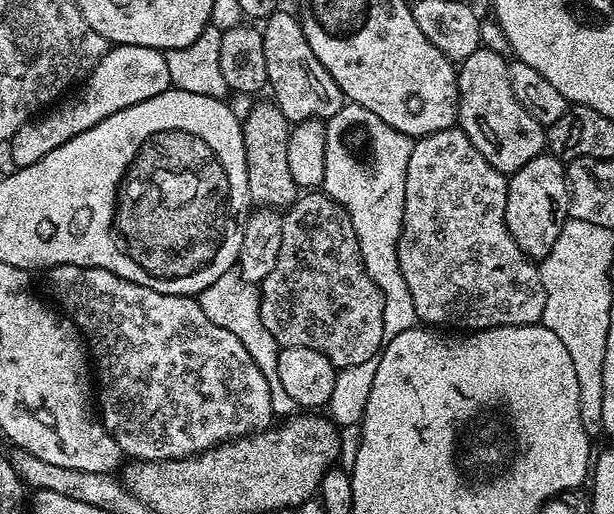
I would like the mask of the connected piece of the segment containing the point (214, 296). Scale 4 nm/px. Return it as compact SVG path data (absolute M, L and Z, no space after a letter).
M230 270L227 274L219 274L219 278L211 282L211 286L204 288L199 293L199 299L203 306L203 314L207 314L207 318L211 318L215 326L223 326L223 330L231 330L231 334L235 334L235 338L243 342L247 354L255 358L255 366L263 370L267 378L267 386L273 392L274 397L284 397L283 382L279 382L279 358L277 357L279 345L275 342L271 330L263 326L260 291L245 281L240 272Z

